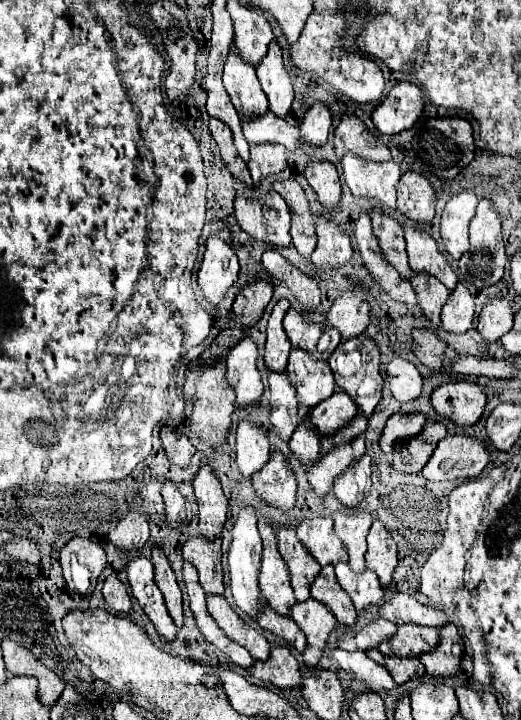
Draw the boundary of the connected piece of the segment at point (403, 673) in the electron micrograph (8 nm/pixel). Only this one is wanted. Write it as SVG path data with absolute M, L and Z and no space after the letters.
M372 649L366 653L372 661L376 661L378 665L386 667L390 671L390 675L394 677L394 681L398 685L404 685L406 681L410 681L412 677L420 677L424 675L424 665L418 659L392 659L386 655L380 655L378 649Z

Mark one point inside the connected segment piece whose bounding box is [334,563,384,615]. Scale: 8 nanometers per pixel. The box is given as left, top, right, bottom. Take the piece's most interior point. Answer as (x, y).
(364, 590)

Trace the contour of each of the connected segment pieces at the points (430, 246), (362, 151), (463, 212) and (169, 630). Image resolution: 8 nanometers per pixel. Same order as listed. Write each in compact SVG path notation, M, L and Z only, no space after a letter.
M406 227L406 243L408 243L408 263L414 273L426 273L442 281L450 291L456 289L458 277L452 271L446 257L438 251L436 241L420 229Z
M344 115L340 125L334 131L334 149L338 161L342 161L344 153L354 153L360 159L368 161L390 161L390 149L356 117L356 115Z
M460 191L446 203L440 221L440 237L446 253L458 261L468 251L468 223L474 217L478 197L472 191Z
M128 553L128 581L132 595L138 599L140 607L148 615L148 619L154 623L158 635L164 641L176 639L176 625L172 623L168 611L164 611L164 599L160 595L160 589L154 583L154 567L148 557L142 553Z

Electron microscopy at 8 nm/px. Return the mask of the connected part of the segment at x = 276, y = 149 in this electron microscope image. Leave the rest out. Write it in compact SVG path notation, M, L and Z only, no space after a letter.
M252 145L250 147L250 175L254 185L258 187L260 181L272 173L280 173L286 169L286 149L280 145Z

